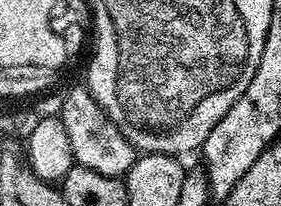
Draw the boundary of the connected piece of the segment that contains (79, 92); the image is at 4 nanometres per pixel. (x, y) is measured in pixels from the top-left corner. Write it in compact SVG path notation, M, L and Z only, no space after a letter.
M83 84L74 86L65 95L58 116L62 127L66 127L66 136L70 138L70 151L75 164L118 178L123 178L130 171L138 156L137 149L128 142L126 135L122 135L122 131L118 131L116 124L109 119L103 107L92 98L92 92Z

